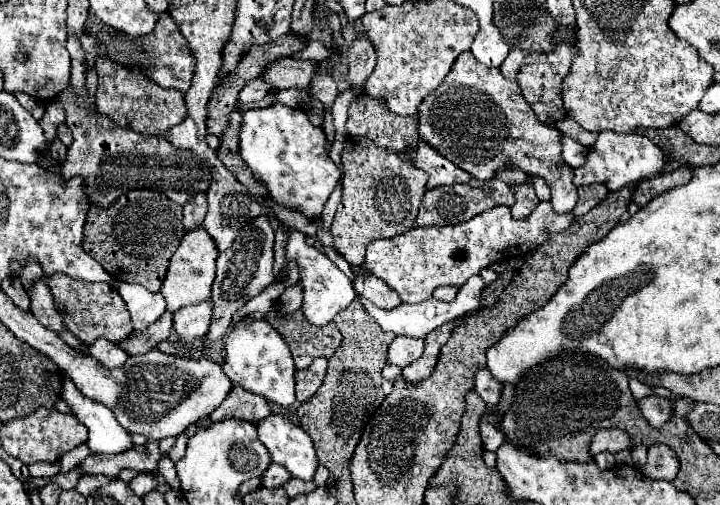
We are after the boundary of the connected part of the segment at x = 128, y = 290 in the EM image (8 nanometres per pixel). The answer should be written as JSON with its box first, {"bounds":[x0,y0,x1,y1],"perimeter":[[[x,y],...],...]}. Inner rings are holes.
{"bounds":[118,283,166,331],"perimeter":[[[120,283],[118,293],[122,295],[128,313],[132,317],[134,331],[144,331],[166,311],[166,301],[160,293],[150,293],[142,285]]]}

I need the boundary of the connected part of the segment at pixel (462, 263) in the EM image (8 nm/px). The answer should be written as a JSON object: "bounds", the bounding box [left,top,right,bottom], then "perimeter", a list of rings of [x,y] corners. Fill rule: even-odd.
{"bounds":[366,201,574,303],"perimeter":[[[550,201],[538,203],[534,213],[526,221],[514,221],[510,217],[510,207],[498,205],[494,209],[488,209],[482,213],[482,217],[474,217],[474,221],[466,221],[460,225],[446,225],[446,227],[412,227],[408,233],[402,233],[392,239],[378,239],[366,249],[366,265],[370,267],[372,275],[382,279],[386,285],[390,285],[404,303],[420,303],[432,297],[434,289],[440,285],[464,285],[472,275],[478,275],[480,269],[488,267],[490,263],[502,263],[514,257],[524,257],[528,251],[534,251],[538,245],[542,245],[550,235],[564,231],[574,221],[574,215],[558,215],[554,213]]]}

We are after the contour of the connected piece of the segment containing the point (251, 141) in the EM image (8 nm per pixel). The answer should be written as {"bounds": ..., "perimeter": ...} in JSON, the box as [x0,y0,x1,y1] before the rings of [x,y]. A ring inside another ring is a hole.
{"bounds":[240,103,340,219],"perimeter":[[[274,103],[266,109],[244,113],[240,131],[240,157],[248,163],[254,177],[264,181],[274,203],[298,209],[308,219],[322,213],[324,203],[340,181],[340,171],[330,159],[330,143],[322,127],[314,127],[302,109]]]}

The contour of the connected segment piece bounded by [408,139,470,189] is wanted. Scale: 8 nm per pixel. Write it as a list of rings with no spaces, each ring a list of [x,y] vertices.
[[[418,141],[414,149],[408,151],[408,157],[416,169],[422,169],[428,173],[426,189],[434,189],[438,185],[456,185],[456,183],[468,183],[470,175],[462,169],[458,169],[454,163],[446,161],[430,143]]]

